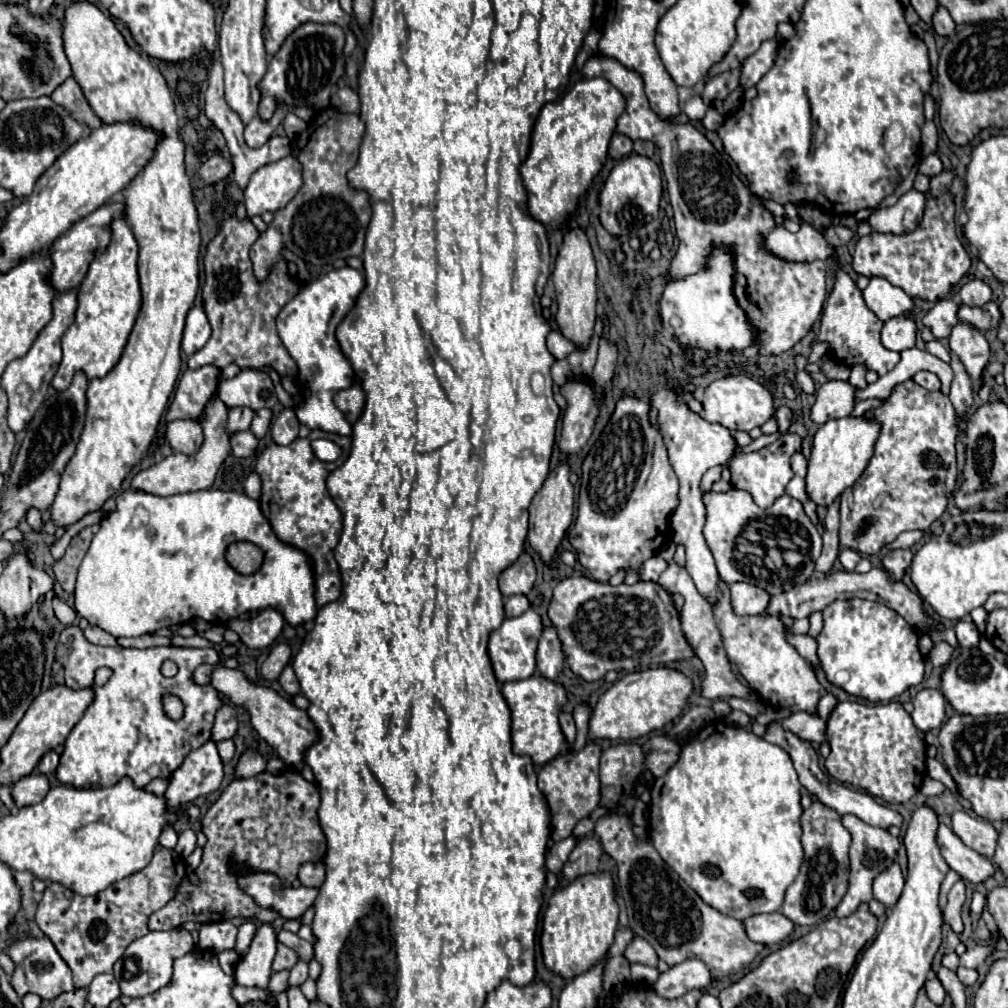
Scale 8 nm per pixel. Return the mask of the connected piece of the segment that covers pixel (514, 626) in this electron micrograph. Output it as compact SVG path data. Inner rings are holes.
M528 609L520 617L508 617L496 631L490 633L488 655L500 683L528 679L536 671L536 647L542 635L542 619L534 609Z

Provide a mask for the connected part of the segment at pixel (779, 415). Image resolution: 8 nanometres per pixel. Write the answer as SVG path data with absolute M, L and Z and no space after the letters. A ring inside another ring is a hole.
M782 405L778 411L776 411L776 419L778 419L778 427L780 431L788 431L790 427L790 419L792 419L792 409Z

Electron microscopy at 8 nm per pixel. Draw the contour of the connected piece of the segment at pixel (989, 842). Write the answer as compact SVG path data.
M956 811L952 815L952 831L962 839L964 845L968 845L970 849L984 853L988 859L994 857L994 849L996 849L996 839L998 839L998 831L992 827L992 823L988 823L986 819L978 819L972 817L966 811Z

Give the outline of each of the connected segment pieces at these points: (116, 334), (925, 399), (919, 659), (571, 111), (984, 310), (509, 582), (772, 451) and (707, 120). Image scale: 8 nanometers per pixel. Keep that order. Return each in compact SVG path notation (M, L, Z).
M124 219L112 221L112 241L108 249L96 253L88 275L84 277L78 291L76 321L62 335L62 361L52 379L56 391L66 391L72 377L82 371L88 379L102 379L120 361L124 345L132 333L132 325L140 313L142 293L138 281L138 243Z
M914 381L898 385L880 407L866 411L864 417L876 421L880 425L880 433L874 445L874 455L866 471L860 475L856 485L852 485L842 493L838 537L842 547L852 547L862 555L876 555L886 543L894 541L900 533L914 529L924 531L934 521L938 521L946 511L948 499L956 489L956 477L958 477L956 451L954 451L958 421L954 405L948 395L940 391L928 391L916 385Z
M848 599L834 601L824 611L824 629L816 637L820 667L826 673L826 679L844 689L854 697L864 697L872 703L892 701L902 695L908 687L920 685L924 679L924 657L918 651L918 629L912 627L904 617L892 611L886 605L866 601L866 599Z
M604 77L582 79L562 99L544 105L534 125L530 155L524 165L520 165L532 217L552 229L566 223L594 175L604 167L610 139L624 109L626 99Z
M988 301L984 307L970 307L970 305L962 303L960 309L958 309L958 319L974 325L980 331L988 331L988 329L998 325L1000 309L994 301Z
M522 553L514 565L500 573L500 591L504 597L530 595L534 581L536 581L534 559L528 553Z
M784 433L778 441L754 453L744 453L744 451L736 453L732 461L728 463L730 473L732 473L732 487L748 491L760 507L770 507L778 497L786 493L786 485L794 477L794 471L790 467L790 455L798 449L800 449L800 437L792 433Z
M708 109L708 113L706 113L706 117L702 119L702 123L704 123L704 127L708 129L708 131L716 131L720 125L722 125L722 115L716 111L716 109Z

